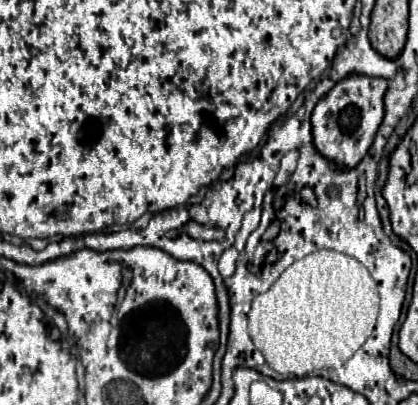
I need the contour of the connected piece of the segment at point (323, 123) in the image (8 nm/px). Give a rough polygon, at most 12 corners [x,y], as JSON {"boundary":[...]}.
{"boundary":[[349,76],[313,110],[317,152],[355,168],[383,122],[383,78]]}

